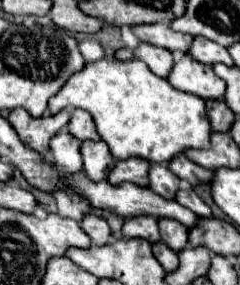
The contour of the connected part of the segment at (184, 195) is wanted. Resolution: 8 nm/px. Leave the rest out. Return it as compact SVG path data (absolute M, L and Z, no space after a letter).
M187 188L187 190L179 190L177 192L177 196L175 196L175 200L179 202L179 204L183 204L185 208L189 208L189 210L193 210L199 218L211 218L211 208L195 194L195 190L193 188Z

